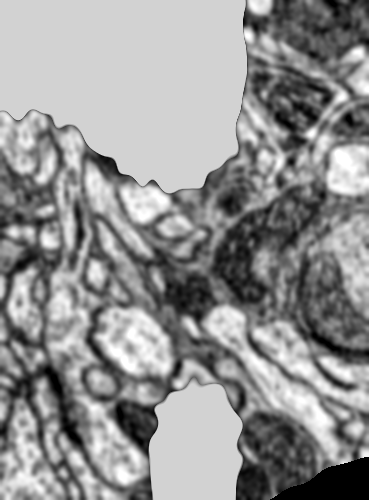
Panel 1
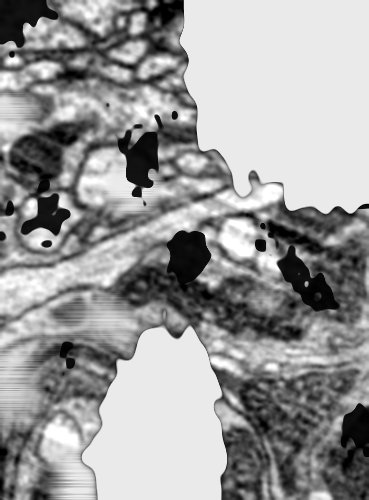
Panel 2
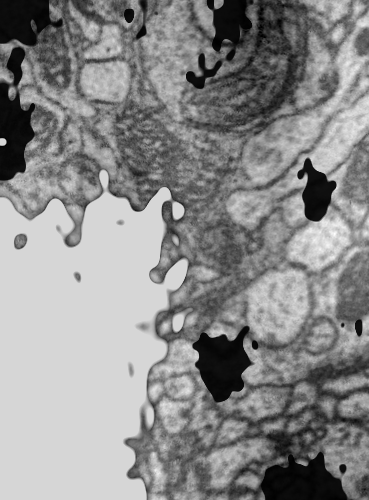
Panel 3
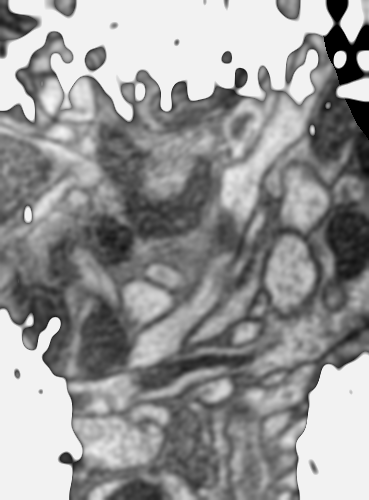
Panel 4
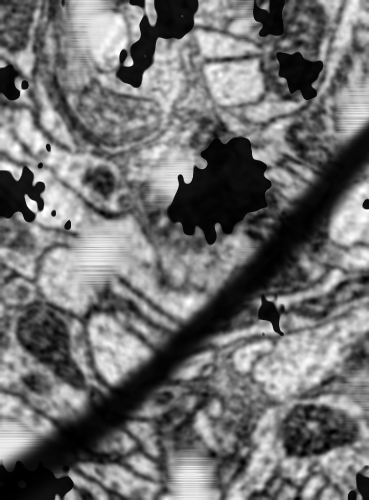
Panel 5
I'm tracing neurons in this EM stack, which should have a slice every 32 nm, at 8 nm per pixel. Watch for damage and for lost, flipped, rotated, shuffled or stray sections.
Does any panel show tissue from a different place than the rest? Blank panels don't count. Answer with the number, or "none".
none

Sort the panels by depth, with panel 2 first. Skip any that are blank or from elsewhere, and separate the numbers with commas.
2, 5, 4, 1, 3

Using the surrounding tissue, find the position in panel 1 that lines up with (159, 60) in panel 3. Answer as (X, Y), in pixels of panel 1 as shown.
(364, 231)

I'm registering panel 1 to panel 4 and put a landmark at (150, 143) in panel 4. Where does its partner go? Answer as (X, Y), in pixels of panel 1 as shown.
(299, 245)

